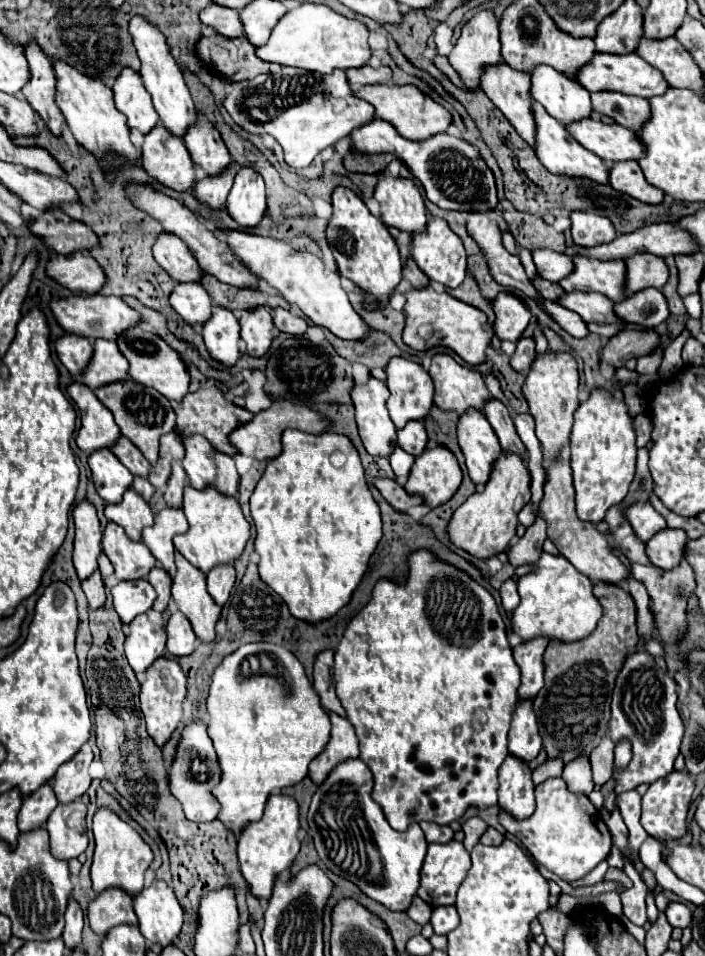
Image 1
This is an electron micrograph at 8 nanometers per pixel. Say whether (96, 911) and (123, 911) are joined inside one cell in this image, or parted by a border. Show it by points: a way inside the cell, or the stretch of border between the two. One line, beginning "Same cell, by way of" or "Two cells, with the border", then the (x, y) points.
Same cell, by way of (107, 920)

